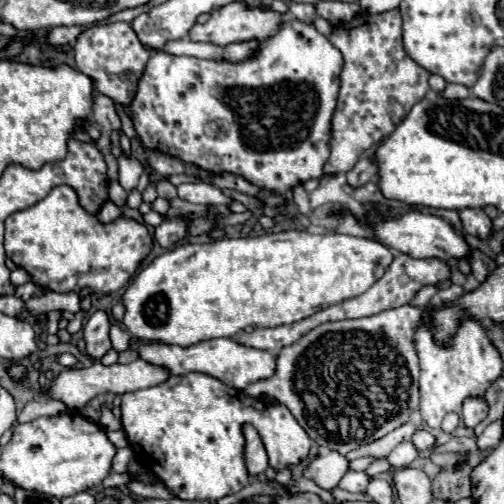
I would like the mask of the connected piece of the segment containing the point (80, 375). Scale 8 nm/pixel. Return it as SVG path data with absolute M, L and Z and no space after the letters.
M136 359L130 365L102 365L102 363L94 363L88 369L64 369L60 375L56 375L46 389L46 395L52 399L62 401L68 409L82 409L84 405L88 405L96 395L100 393L114 393L114 395L122 395L128 391L138 391L138 389L146 389L152 385L158 385L162 381L166 381L170 375L166 369L150 365L142 359Z

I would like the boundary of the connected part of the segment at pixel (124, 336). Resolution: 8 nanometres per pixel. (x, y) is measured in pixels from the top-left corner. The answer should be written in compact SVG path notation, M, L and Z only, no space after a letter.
M118 323L112 325L110 329L110 339L112 339L112 347L120 353L120 351L126 351L128 345L130 345L130 333L126 329L122 329Z

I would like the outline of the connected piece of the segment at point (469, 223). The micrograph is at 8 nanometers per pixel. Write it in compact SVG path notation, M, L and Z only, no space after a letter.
M464 209L460 211L460 219L466 233L476 235L482 241L488 241L492 237L492 219L482 209Z

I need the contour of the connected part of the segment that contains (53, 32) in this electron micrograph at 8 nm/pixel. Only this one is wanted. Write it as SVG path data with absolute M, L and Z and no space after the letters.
M54 27L46 31L46 39L50 45L64 45L64 43L74 43L76 35L84 31L86 27Z

